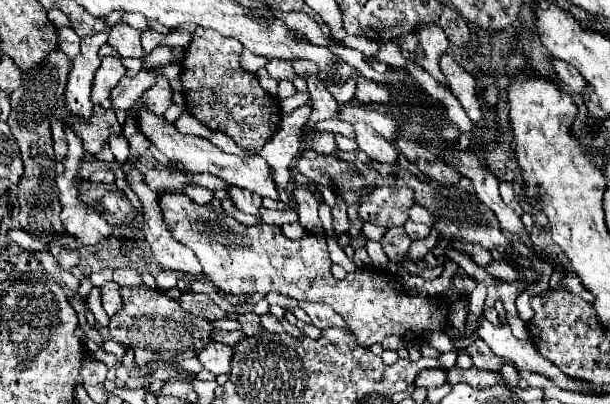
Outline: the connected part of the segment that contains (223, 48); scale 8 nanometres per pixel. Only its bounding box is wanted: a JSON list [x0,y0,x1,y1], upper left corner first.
[181,28,281,150]

